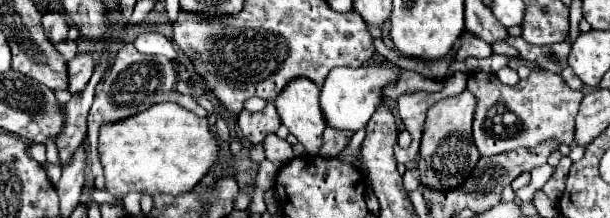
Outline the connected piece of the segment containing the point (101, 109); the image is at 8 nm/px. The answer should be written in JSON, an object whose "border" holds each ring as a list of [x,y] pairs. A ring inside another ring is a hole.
{"border":[[[123,44],[121,50],[117,52],[113,66],[109,68],[109,74],[105,74],[105,78],[97,84],[97,92],[95,92],[95,100],[89,112],[89,130],[87,130],[87,140],[89,140],[89,162],[91,162],[91,176],[95,178],[93,184],[97,190],[105,188],[105,176],[103,176],[103,168],[97,156],[97,138],[99,138],[99,128],[105,124],[115,124],[119,120],[131,118],[139,112],[145,112],[147,108],[151,108],[153,104],[159,102],[177,102],[183,108],[195,112],[197,116],[209,116],[205,108],[201,108],[191,96],[183,96],[177,90],[173,90],[173,84],[177,82],[177,74],[171,66],[171,60],[165,56],[147,56],[137,52],[131,44]],[[123,68],[123,70],[119,70]]]}

